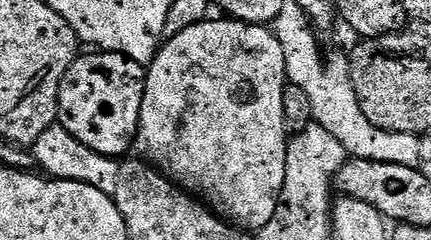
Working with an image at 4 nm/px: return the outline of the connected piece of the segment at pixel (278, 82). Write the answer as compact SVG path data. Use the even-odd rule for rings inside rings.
M215 17L212 21L207 20L198 19L184 24L178 31L172 32L160 44L154 56L150 58L147 65L145 95L141 103L138 136L140 138L143 137L148 151L160 161L160 163L158 162L160 166L168 165L168 167L163 167L170 170L172 174L180 173L181 176L188 177L191 181L196 181L209 196L216 197L228 209L226 212L236 222L256 221L256 223L262 223L271 217L275 208L280 205L279 196L283 194L283 188L286 185L285 165L289 126L283 110L283 88L289 84L289 80L286 71L285 53L282 51L282 45L278 41L276 34L270 28L267 30L263 25L254 25L251 21L234 21L231 17Z

